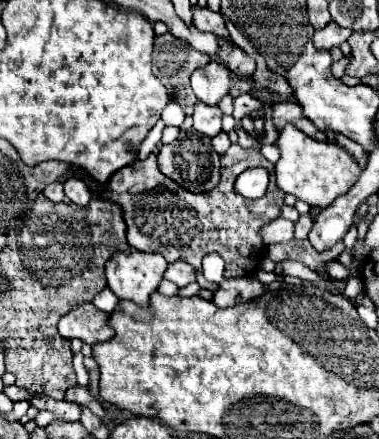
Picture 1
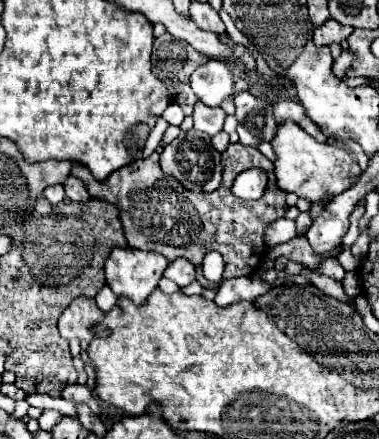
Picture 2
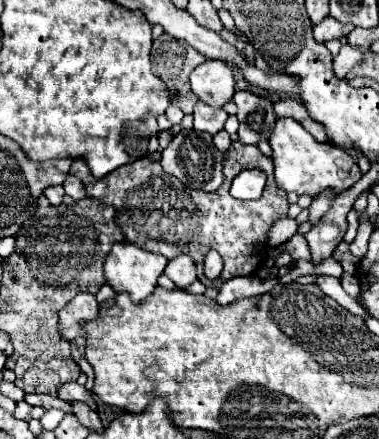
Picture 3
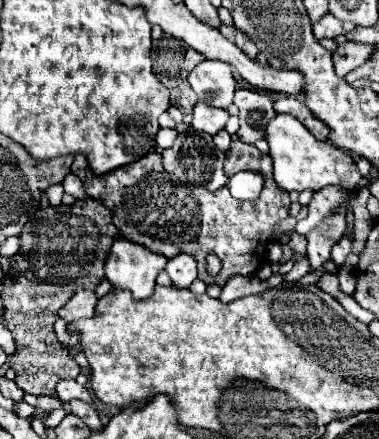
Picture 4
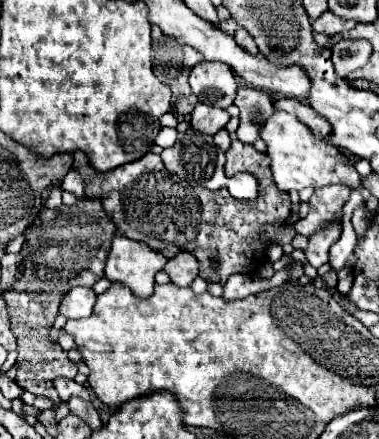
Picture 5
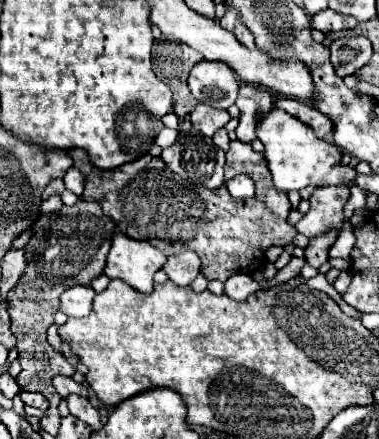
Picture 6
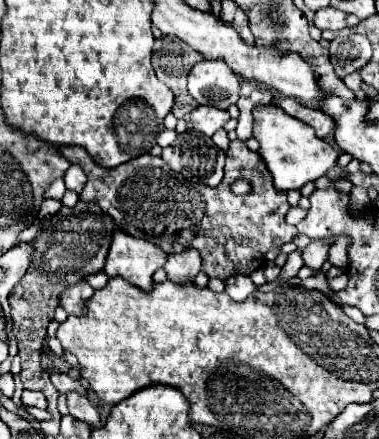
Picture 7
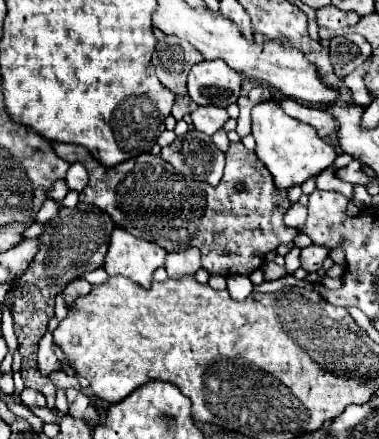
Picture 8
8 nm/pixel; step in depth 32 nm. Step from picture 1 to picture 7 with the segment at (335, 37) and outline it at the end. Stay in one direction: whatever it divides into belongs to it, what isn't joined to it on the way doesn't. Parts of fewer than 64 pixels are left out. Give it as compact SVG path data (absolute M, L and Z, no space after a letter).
M322 8L314 14L314 26L320 30L342 30L346 26L356 26L360 20L356 16L348 16L344 12L336 12L334 8Z

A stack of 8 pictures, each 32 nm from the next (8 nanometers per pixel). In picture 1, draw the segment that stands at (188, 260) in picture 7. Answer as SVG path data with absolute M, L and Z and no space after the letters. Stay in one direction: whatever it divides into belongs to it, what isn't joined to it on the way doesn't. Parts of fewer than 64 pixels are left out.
M178 260L178 262L174 262L174 264L168 266L168 270L164 272L164 278L170 280L170 282L174 282L178 288L184 288L190 282L196 282L196 272L194 272L194 268L190 264Z

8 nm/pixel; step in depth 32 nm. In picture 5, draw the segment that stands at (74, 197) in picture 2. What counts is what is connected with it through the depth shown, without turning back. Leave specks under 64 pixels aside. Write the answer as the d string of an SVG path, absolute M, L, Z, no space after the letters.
M70 170L70 172L66 174L66 178L62 180L62 188L64 188L66 192L72 192L76 198L82 198L82 196L84 196L84 182L82 182L80 174L74 172L74 170Z

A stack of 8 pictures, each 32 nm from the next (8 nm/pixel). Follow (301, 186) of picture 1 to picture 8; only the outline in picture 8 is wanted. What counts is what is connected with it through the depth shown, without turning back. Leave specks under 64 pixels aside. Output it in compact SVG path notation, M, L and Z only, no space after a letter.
M274 100L258 104L252 110L252 134L256 138L256 156L266 164L280 190L300 186L308 178L322 174L336 160L336 150L324 142L312 126L284 114Z

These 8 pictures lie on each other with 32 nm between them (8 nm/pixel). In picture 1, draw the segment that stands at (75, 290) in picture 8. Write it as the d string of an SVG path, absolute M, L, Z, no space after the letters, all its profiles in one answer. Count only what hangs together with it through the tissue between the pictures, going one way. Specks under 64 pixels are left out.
M92 302L76 306L72 312L62 316L58 330L62 336L80 338L84 344L94 346L114 338L114 328L108 324L108 314L98 310Z

